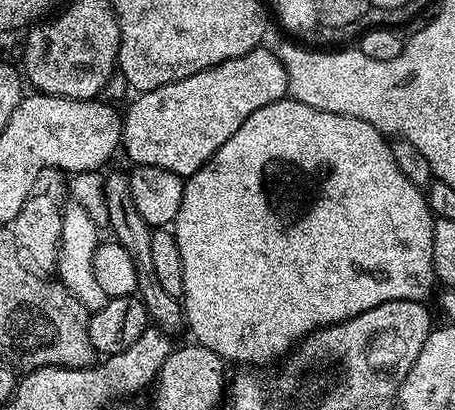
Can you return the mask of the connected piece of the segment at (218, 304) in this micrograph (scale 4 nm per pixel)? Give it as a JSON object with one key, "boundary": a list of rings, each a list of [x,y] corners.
{"boundary":[[[291,99],[270,103],[266,107],[254,111],[254,115],[250,115],[250,119],[246,119],[246,123],[242,123],[242,127],[238,127],[238,131],[234,131],[234,135],[230,139],[226,139],[226,143],[222,143],[222,147],[218,147],[218,151],[213,157],[194,176],[184,181],[182,203],[178,207],[178,215],[174,222],[174,232],[176,234],[176,242],[178,243],[178,251],[182,254],[182,287],[184,288],[182,304],[187,332],[190,331],[196,336],[193,337],[195,344],[214,351],[219,357],[224,358],[225,362],[241,361],[244,364],[241,366],[244,367],[264,367],[267,366],[264,365],[267,361],[273,361],[273,363],[279,362],[293,346],[303,341],[315,329],[324,329],[327,325],[337,325],[343,321],[348,321],[352,317],[362,315],[362,311],[370,311],[370,307],[378,307],[387,301],[427,302],[429,300],[428,296],[432,293],[432,285],[434,286],[432,242],[434,241],[435,226],[436,221],[432,215],[432,208],[428,205],[425,190],[419,185],[410,183],[410,179],[406,179],[406,175],[402,175],[402,171],[398,171],[398,163],[394,163],[392,146],[385,134],[380,133],[374,127],[370,127],[370,123],[366,123],[362,119],[354,119],[350,115],[334,115],[330,111],[318,111],[306,103],[298,103]]]}

